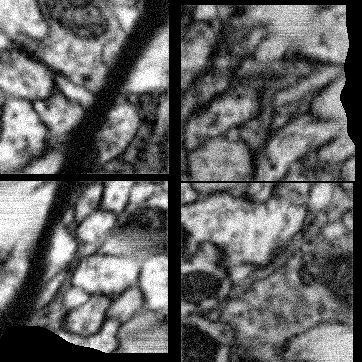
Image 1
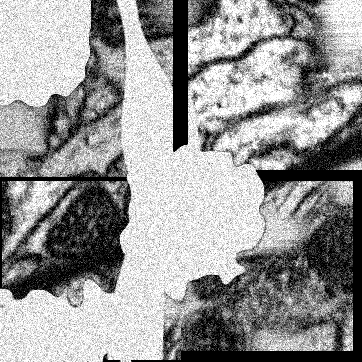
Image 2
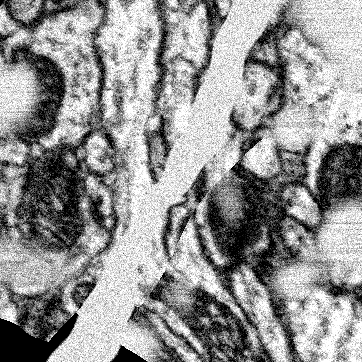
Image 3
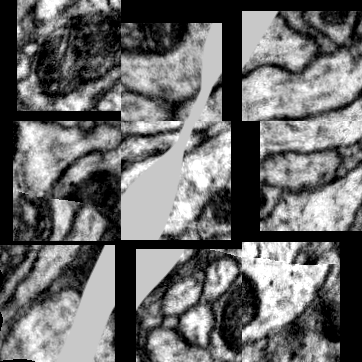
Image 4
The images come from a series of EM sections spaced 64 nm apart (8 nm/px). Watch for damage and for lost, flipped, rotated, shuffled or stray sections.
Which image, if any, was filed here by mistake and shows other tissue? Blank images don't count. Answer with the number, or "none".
none

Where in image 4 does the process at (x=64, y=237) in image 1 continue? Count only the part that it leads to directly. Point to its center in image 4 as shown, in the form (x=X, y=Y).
(x=47, y=354)

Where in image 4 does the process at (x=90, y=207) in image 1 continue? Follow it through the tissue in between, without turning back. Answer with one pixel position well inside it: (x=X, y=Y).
(x=183, y=296)

